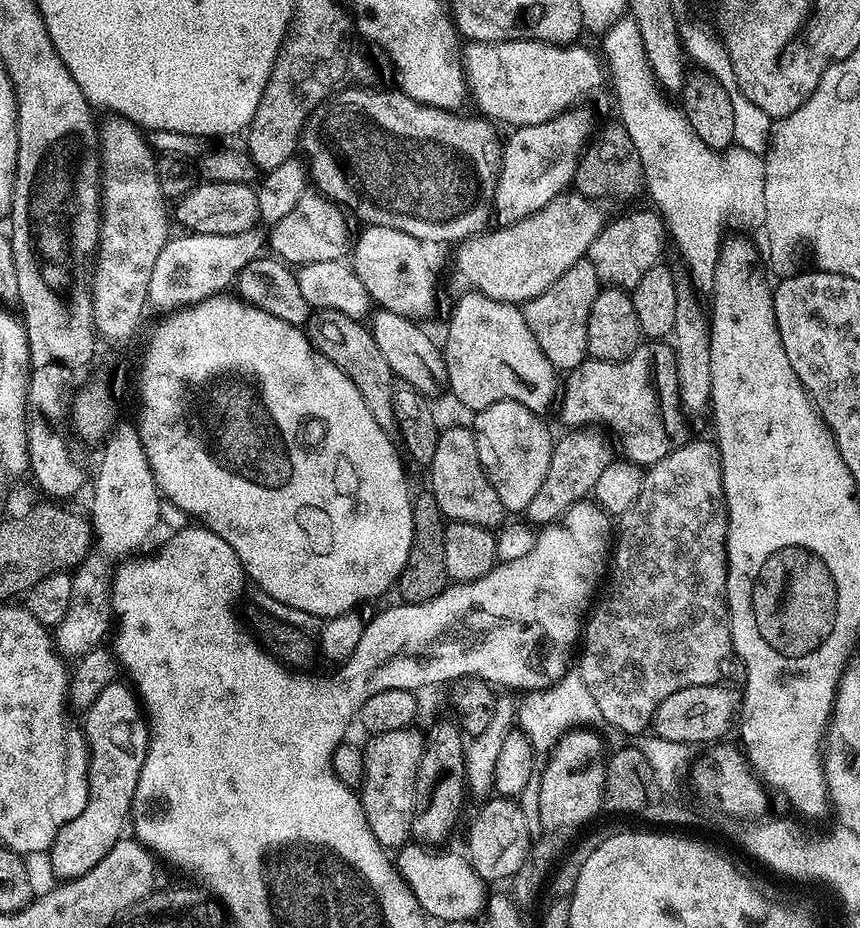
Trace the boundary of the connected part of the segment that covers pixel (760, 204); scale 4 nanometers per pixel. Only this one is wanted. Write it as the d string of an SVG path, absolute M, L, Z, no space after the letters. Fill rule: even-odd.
M621 18L607 25L607 31L603 33L604 39L604 56L602 52L602 60L606 65L607 75L612 76L612 88L616 91L616 104L620 107L620 116L618 116L619 123L623 124L626 134L630 134L631 140L634 141L634 147L638 150L638 158L642 158L642 170L644 171L644 186L646 189L647 199L652 199L655 211L658 213L661 220L664 222L667 233L672 236L676 242L677 248L680 250L681 256L685 262L692 267L691 279L697 285L704 284L704 286L711 285L714 278L714 270L718 266L718 258L720 257L720 245L726 239L724 227L731 222L732 216L734 219L744 224L756 224L756 226L763 225L766 218L766 202L764 201L764 183L766 182L766 170L764 169L763 159L759 155L749 152L749 150L733 146L725 148L723 151L706 146L706 142L702 142L702 138L698 138L698 134L694 134L694 126L690 126L690 122L686 118L683 107L671 104L669 93L661 87L659 81L656 80L656 74L652 69L650 62L646 56L646 46L642 44L642 33L638 31L638 26L635 20L631 18Z

